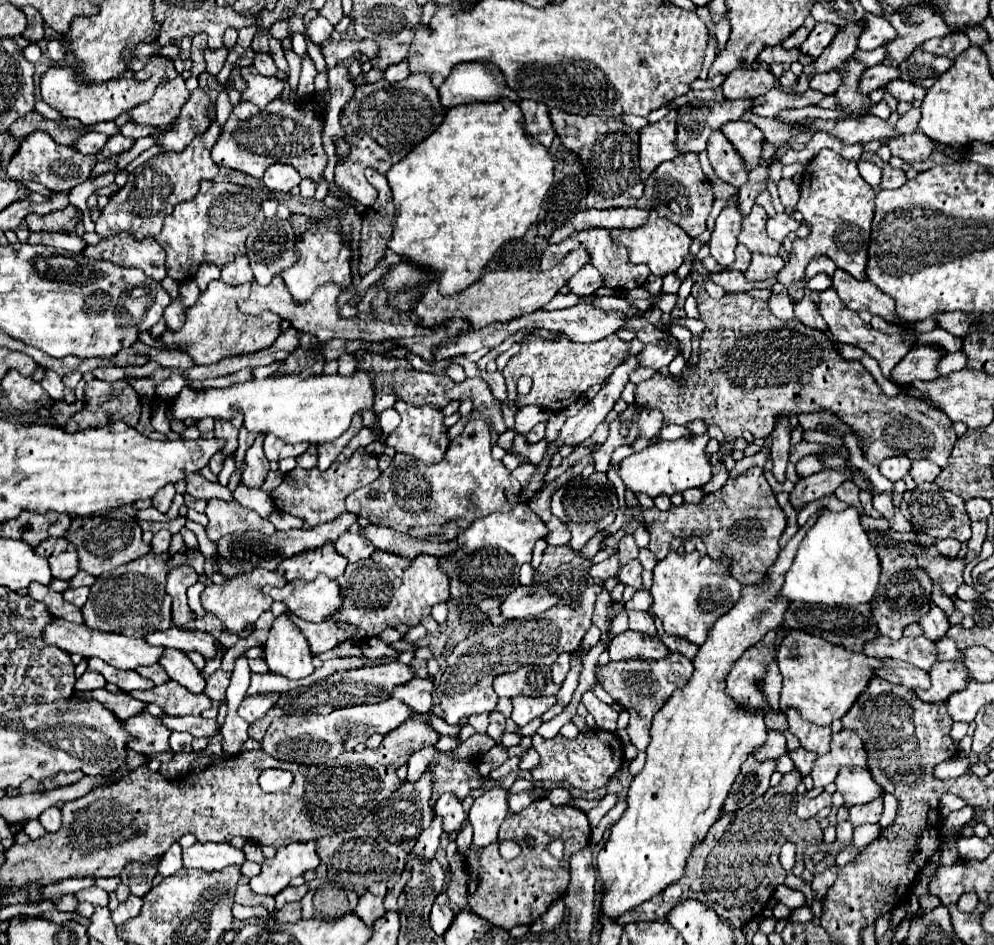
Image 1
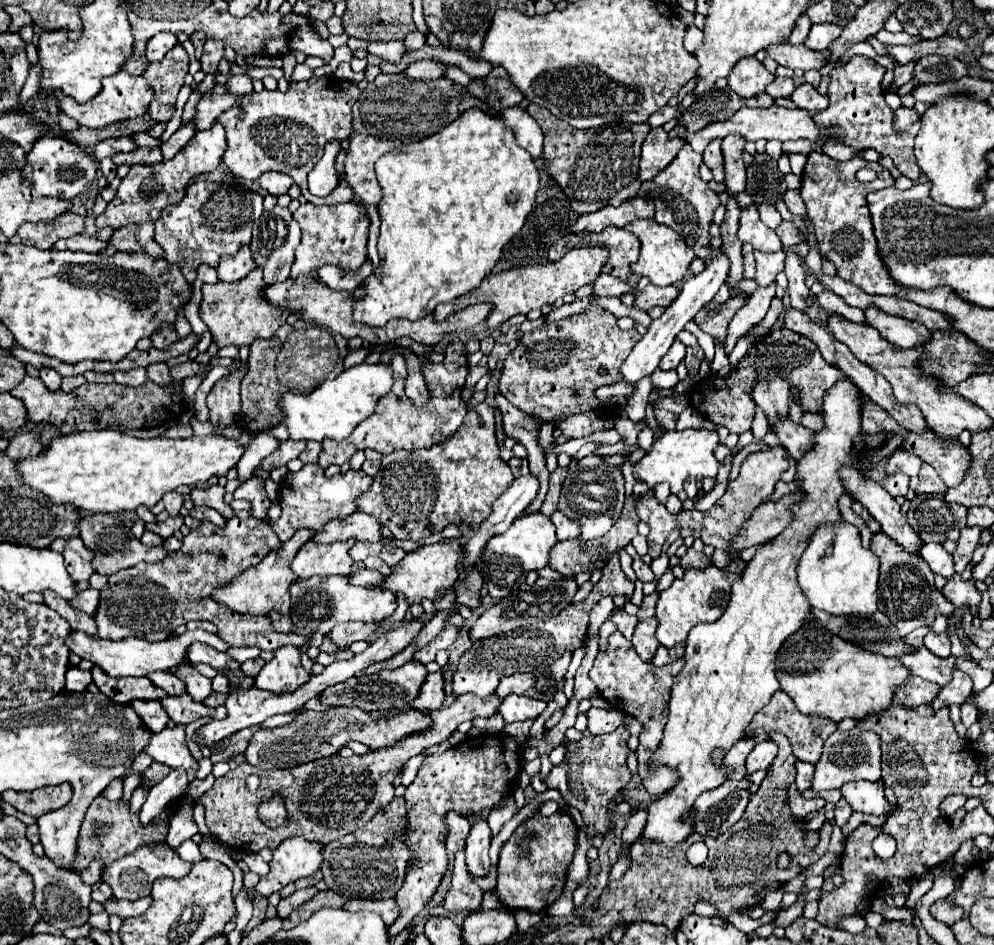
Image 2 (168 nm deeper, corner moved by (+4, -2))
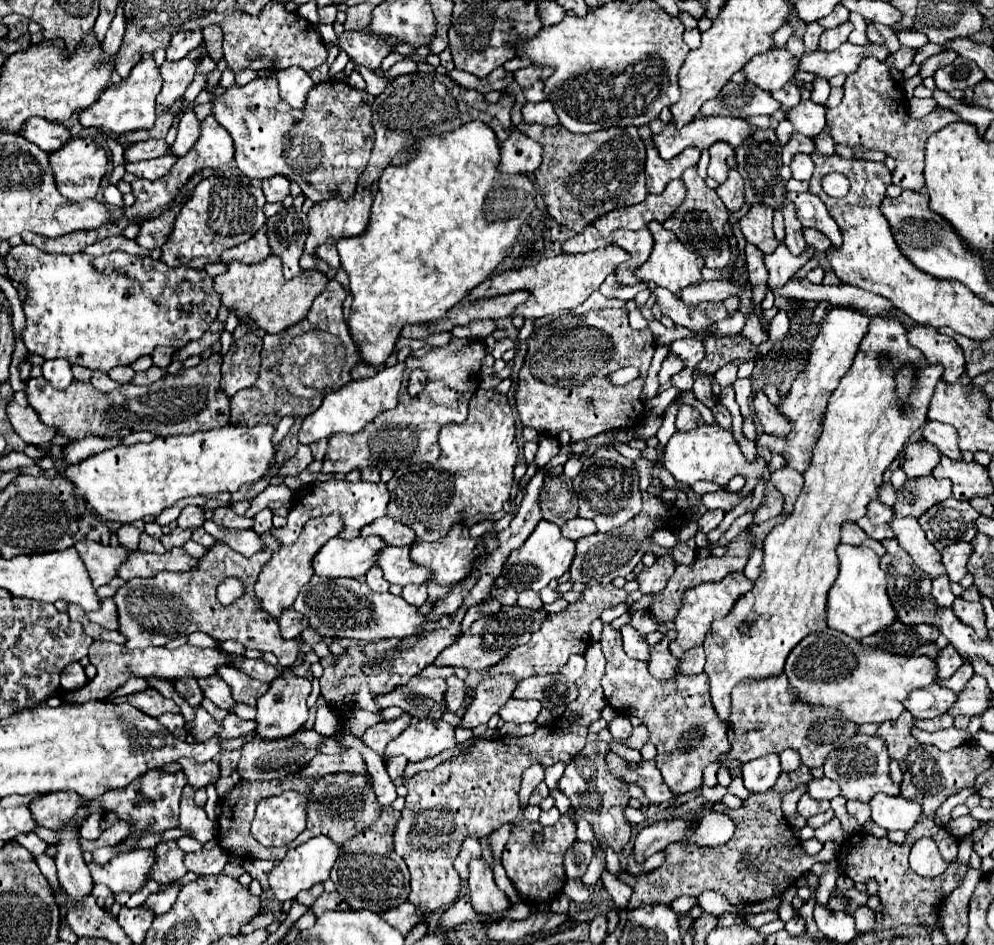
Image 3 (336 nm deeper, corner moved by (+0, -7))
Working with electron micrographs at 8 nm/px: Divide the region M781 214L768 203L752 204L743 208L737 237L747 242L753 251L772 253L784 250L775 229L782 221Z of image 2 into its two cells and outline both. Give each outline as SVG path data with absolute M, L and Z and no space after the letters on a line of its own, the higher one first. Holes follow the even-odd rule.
M768 203L757 204L757 209L760 218L771 230L775 230L780 224L780 221L783 219L781 218L781 214L778 212L778 210Z
M756 204L743 208L740 215L740 224L737 237L740 239L740 242L747 242L748 244L751 244L753 251L772 253L778 252L778 250L784 250L783 244L780 241L780 238L778 238L778 235L776 235L775 230L771 230L760 218Z

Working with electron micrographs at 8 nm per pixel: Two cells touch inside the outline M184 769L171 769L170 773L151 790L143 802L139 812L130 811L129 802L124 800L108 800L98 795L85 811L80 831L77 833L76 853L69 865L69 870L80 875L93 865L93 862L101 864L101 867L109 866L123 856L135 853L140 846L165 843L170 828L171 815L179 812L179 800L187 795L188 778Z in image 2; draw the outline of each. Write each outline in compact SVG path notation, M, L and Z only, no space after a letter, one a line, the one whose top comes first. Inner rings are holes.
M171 769L159 784L151 787L146 801L139 810L141 823L145 825L152 822L166 805L179 802L181 797L188 794L189 783L186 772L184 769Z
M98 795L85 811L80 831L77 833L76 853L69 865L69 870L80 875L93 865L93 862L101 864L101 867L109 866L123 856L135 853L140 846L165 843L170 828L171 815L179 812L180 803L172 802L166 805L158 815L148 824L141 823L139 812L130 811L129 802L124 800L108 800Z

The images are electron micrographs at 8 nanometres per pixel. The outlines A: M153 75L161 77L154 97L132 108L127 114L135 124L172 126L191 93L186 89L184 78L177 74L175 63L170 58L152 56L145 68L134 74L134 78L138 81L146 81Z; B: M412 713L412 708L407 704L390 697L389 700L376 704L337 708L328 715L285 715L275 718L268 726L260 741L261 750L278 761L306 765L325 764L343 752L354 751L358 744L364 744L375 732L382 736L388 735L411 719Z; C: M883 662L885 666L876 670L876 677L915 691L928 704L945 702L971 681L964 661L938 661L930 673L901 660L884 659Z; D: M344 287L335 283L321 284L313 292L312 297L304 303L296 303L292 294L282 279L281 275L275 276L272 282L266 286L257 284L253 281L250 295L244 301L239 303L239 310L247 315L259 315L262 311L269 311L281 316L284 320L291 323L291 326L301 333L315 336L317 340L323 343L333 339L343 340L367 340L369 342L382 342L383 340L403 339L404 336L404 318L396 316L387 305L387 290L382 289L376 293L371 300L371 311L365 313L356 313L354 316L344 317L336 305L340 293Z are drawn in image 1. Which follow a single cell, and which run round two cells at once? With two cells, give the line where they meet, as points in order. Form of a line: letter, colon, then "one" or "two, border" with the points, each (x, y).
A: one
B: one
C: two, border (929, 673), (930, 687), (915, 691)
D: one

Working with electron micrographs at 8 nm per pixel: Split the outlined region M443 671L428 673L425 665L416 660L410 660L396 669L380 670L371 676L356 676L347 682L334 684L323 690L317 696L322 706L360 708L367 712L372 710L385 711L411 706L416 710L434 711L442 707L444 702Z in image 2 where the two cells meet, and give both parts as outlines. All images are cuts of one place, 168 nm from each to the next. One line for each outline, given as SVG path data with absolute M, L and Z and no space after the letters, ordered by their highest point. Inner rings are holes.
M410 660L394 670L380 670L371 676L356 676L347 682L329 686L317 696L317 699L322 706L355 707L367 712L404 708L412 702L413 698L416 698L428 674L425 665L416 660Z
M443 671L429 673L426 679L424 679L422 686L420 686L418 695L416 695L416 698L413 698L409 706L421 711L434 711L442 707L445 699L443 690L444 676Z

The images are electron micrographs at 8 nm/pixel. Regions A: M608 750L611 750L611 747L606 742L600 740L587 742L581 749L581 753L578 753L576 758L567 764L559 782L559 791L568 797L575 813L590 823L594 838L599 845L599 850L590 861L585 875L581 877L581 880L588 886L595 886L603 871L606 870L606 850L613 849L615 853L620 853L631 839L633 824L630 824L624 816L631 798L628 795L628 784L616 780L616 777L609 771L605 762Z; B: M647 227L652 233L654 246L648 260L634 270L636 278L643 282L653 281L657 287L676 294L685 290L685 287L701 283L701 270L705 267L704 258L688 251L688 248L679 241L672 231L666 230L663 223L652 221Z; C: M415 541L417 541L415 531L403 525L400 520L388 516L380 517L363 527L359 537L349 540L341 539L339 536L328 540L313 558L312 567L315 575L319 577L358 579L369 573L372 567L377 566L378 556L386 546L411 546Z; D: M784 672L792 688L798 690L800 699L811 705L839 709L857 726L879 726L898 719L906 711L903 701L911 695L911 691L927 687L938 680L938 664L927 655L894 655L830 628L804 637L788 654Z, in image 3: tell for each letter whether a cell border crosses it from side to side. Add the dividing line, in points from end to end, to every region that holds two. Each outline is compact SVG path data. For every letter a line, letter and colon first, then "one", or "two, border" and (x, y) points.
A: one
B: one
C: two, border (361, 536), (375, 534), (389, 545)
D: one

